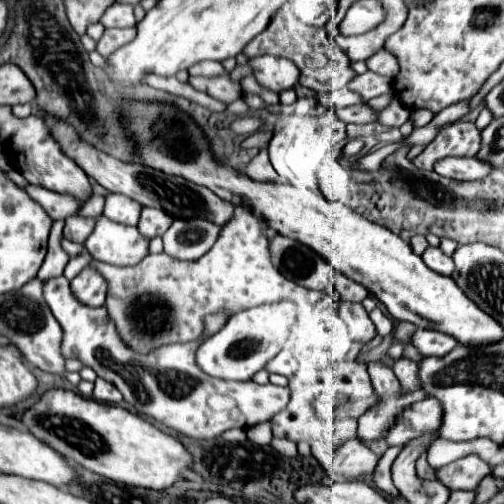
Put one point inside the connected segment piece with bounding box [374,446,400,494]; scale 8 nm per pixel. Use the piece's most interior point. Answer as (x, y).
(382, 479)

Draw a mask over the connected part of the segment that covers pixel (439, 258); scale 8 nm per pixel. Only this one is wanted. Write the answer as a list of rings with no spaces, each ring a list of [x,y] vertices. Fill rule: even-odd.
[[[428,246],[424,252],[422,252],[422,260],[428,268],[436,270],[438,274],[448,274],[454,270],[454,264],[452,264],[452,258],[446,256],[440,248],[434,248],[434,246]]]

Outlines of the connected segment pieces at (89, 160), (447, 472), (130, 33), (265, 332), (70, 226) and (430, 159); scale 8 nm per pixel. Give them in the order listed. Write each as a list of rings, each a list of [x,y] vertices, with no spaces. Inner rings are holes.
[[[50,128],[50,132],[52,132],[54,140],[60,142],[60,146],[64,148],[64,154],[70,156],[72,160],[76,160],[78,164],[82,164],[82,170],[88,176],[92,176],[98,184],[102,184],[108,192],[124,194],[124,196],[136,200],[142,206],[160,208],[160,210],[168,212],[172,218],[190,220],[194,216],[200,216],[204,220],[210,220],[212,224],[226,226],[234,216],[234,204],[218,198],[206,186],[192,184],[186,178],[172,176],[172,174],[166,174],[166,172],[156,172],[154,168],[148,168],[148,166],[142,166],[142,164],[120,162],[120,160],[100,152],[100,150],[94,150],[90,144],[84,144],[82,140],[72,140],[72,128]]]
[[[474,454],[436,470],[436,478],[450,490],[476,490],[478,482],[488,474],[492,474],[492,468]]]
[[[106,28],[102,38],[98,40],[96,52],[108,56],[112,50],[128,44],[136,36],[136,28]]]
[[[292,302],[256,306],[250,308],[248,312],[238,312],[222,326],[222,330],[206,338],[204,344],[198,348],[196,352],[198,368],[204,374],[222,380],[250,380],[258,370],[266,366],[270,358],[274,358],[282,350],[288,330],[294,324],[294,316],[296,308]]]
[[[80,216],[68,218],[64,226],[64,238],[84,244],[84,240],[88,238],[88,232],[92,232],[92,220],[94,218],[80,218]]]
[[[454,122],[444,126],[436,138],[414,158],[414,164],[432,170],[432,166],[446,156],[476,156],[480,150],[480,132],[472,122]]]

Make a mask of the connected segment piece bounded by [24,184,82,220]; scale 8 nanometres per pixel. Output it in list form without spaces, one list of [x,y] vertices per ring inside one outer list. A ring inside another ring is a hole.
[[[28,184],[28,186],[24,186],[24,190],[32,200],[36,200],[46,210],[46,214],[52,220],[64,220],[82,206],[82,204],[76,204],[76,200],[72,200],[72,196],[60,196],[58,192],[50,192],[40,186]]]

